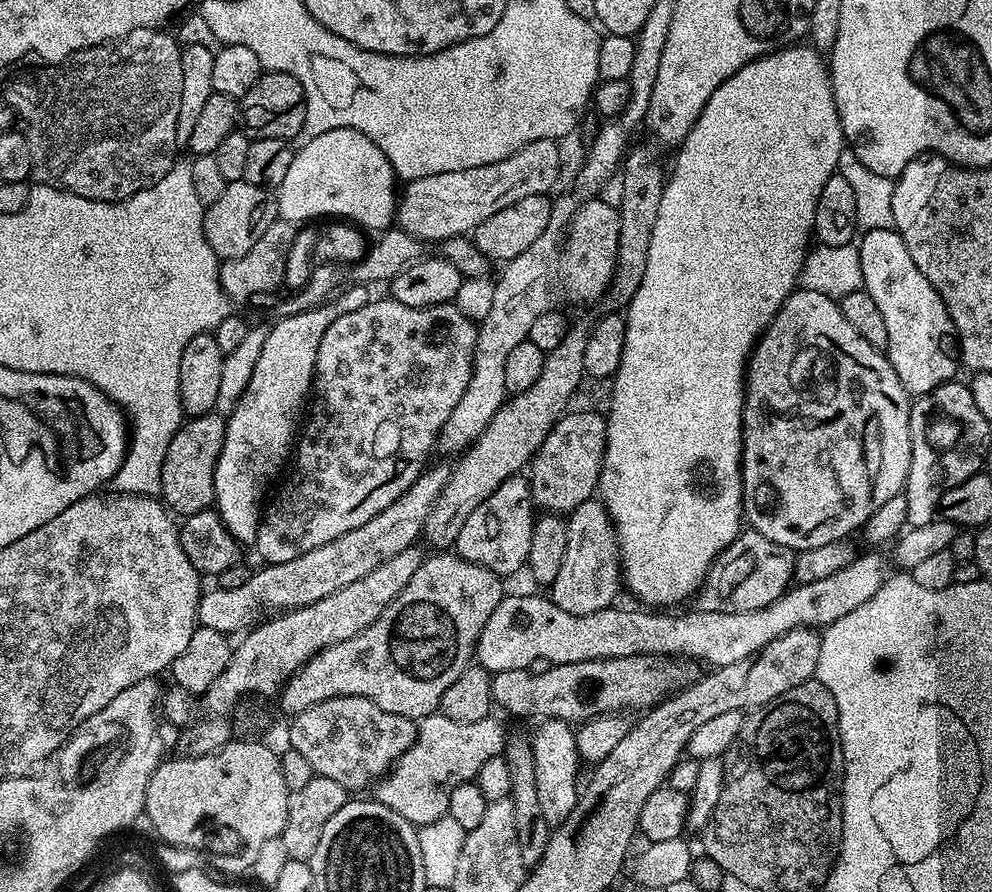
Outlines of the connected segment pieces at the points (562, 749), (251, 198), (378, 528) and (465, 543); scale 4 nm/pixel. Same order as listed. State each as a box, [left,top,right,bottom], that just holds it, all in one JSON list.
[[530,719,580,829],[204,180,278,260],[196,467,449,634],[454,474,533,578]]

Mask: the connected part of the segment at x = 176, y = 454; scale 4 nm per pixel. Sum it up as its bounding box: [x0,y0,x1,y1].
[159,410,225,517]

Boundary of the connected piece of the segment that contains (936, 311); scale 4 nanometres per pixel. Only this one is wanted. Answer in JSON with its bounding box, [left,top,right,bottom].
[859,227,958,397]

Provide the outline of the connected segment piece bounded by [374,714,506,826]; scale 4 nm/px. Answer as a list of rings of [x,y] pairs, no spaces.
[[[439,714],[425,716],[416,729],[416,740],[390,771],[375,785],[374,799],[390,806],[417,826],[448,815],[450,790],[475,781],[482,762],[501,755],[505,748],[504,728],[495,718],[482,722],[454,722]]]

